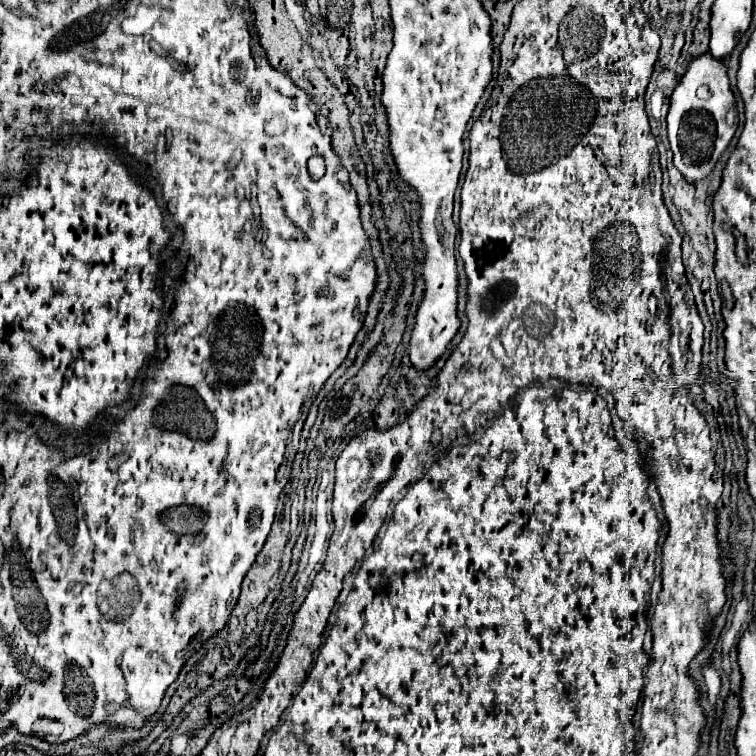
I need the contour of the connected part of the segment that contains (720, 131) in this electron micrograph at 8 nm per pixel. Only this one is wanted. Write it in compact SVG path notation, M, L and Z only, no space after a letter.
M699 54L689 62L685 74L679 78L669 98L667 114L667 132L673 150L673 162L687 182L699 182L713 170L715 162L729 146L735 130L735 96L729 88L725 62L709 54Z

